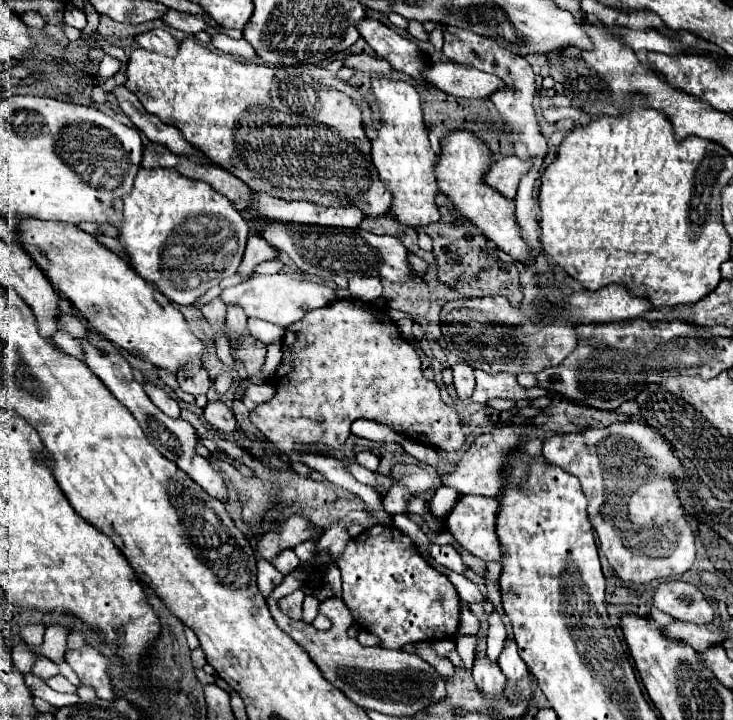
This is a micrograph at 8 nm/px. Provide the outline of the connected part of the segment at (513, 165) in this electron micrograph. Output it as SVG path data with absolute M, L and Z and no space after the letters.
M516 155L504 157L498 163L494 163L488 173L484 175L484 181L492 185L498 193L502 193L506 199L514 199L520 177L532 167L532 161L520 161Z

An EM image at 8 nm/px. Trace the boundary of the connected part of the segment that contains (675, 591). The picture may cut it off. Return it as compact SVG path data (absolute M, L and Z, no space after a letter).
M684 581L662 583L654 591L652 605L664 613L670 613L678 621L712 623L716 617L714 607L704 599L704 595L694 585Z

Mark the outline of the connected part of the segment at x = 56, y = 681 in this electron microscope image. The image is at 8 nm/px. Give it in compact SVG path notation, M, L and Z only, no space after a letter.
M56 675L56 677L50 677L48 681L48 687L54 689L54 691L60 691L60 693L76 693L76 687L64 677L64 675Z

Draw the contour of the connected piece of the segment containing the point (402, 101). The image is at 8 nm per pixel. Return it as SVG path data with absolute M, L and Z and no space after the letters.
M390 79L372 81L372 91L378 99L378 107L382 111L382 123L384 123L378 129L378 139L372 141L372 163L378 171L380 181L394 197L390 215L398 223L412 229L436 223L440 219L434 201L438 195L438 181L434 173L436 155L428 141L428 129L422 123L418 93L412 85L404 81L390 81Z

